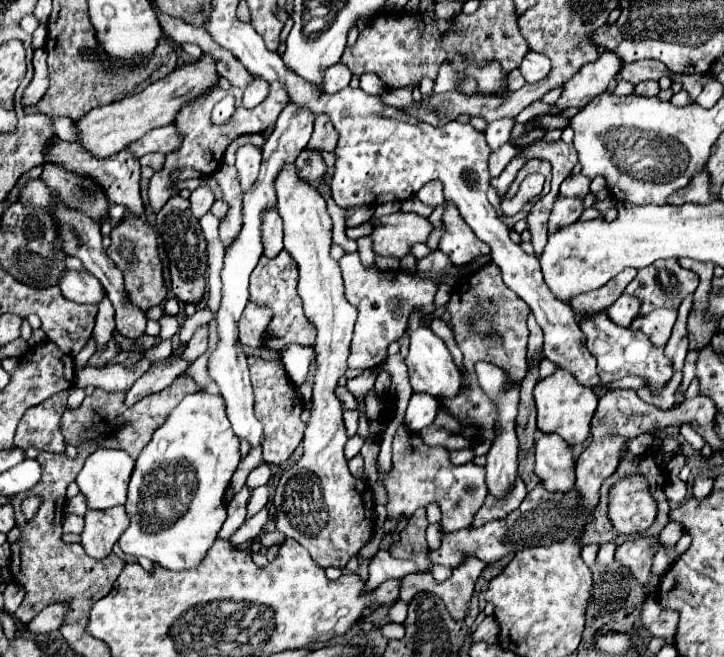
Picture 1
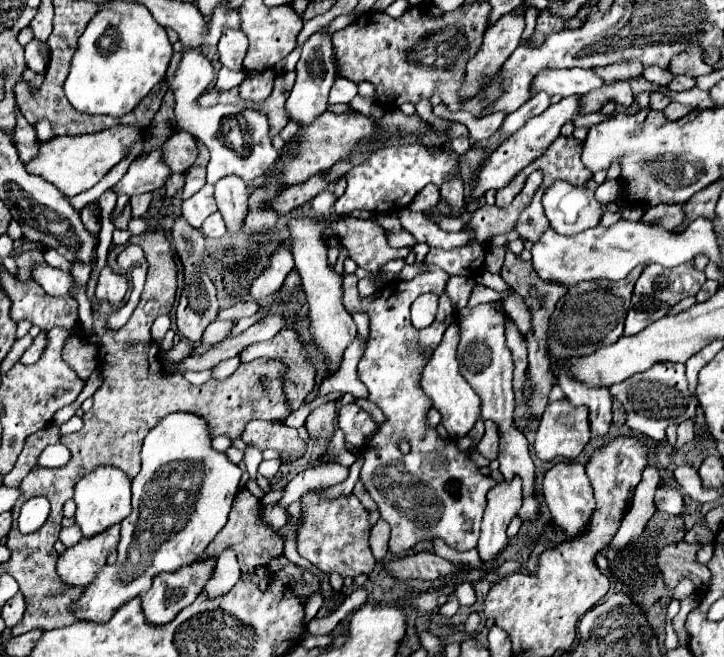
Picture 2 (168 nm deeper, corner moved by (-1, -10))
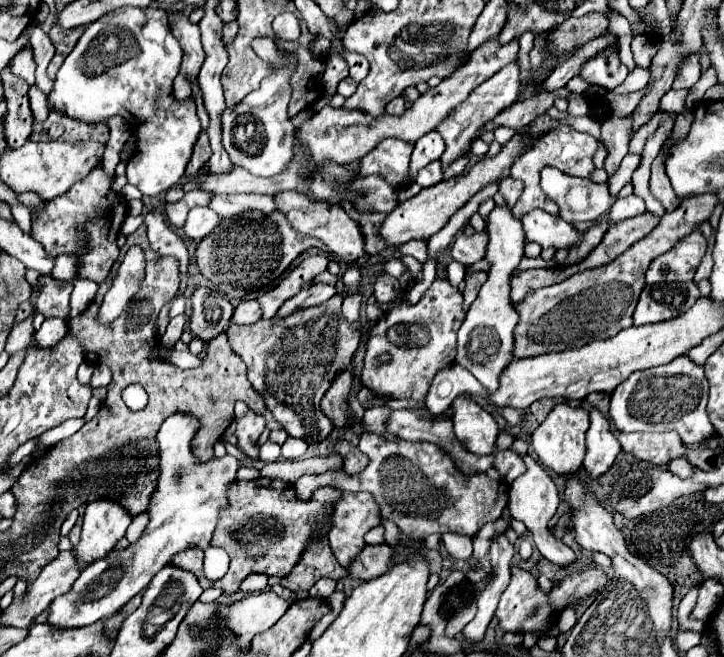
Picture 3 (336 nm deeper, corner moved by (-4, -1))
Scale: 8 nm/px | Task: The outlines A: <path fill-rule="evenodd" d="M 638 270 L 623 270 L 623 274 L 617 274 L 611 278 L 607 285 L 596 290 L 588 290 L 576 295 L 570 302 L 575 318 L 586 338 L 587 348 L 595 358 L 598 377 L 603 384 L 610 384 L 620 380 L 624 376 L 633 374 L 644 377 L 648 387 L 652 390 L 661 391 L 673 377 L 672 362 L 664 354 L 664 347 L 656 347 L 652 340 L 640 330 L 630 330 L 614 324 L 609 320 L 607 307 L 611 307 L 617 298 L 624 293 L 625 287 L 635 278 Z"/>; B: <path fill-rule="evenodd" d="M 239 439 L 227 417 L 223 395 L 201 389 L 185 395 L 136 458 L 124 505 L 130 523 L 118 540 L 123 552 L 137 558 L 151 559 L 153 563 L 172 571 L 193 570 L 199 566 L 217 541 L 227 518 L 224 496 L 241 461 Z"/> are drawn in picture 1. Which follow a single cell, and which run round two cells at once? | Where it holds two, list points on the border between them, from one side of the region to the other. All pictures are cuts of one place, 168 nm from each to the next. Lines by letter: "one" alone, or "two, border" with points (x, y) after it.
A: two, border (604, 312), (586, 312), (579, 318), (579, 321)
B: one

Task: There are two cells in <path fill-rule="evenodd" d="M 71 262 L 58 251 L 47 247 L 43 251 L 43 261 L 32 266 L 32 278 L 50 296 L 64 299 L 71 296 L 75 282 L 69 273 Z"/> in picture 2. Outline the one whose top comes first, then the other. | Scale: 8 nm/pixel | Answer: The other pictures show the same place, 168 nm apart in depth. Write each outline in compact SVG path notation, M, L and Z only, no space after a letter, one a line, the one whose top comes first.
M44 248L43 261L46 261L46 263L53 268L58 268L64 272L70 271L71 262L64 259L64 256L61 256L61 254L59 254L59 252L54 250L53 248Z
M39 261L32 266L32 278L36 284L44 289L50 296L64 299L71 296L75 282L69 272L53 268L46 261Z

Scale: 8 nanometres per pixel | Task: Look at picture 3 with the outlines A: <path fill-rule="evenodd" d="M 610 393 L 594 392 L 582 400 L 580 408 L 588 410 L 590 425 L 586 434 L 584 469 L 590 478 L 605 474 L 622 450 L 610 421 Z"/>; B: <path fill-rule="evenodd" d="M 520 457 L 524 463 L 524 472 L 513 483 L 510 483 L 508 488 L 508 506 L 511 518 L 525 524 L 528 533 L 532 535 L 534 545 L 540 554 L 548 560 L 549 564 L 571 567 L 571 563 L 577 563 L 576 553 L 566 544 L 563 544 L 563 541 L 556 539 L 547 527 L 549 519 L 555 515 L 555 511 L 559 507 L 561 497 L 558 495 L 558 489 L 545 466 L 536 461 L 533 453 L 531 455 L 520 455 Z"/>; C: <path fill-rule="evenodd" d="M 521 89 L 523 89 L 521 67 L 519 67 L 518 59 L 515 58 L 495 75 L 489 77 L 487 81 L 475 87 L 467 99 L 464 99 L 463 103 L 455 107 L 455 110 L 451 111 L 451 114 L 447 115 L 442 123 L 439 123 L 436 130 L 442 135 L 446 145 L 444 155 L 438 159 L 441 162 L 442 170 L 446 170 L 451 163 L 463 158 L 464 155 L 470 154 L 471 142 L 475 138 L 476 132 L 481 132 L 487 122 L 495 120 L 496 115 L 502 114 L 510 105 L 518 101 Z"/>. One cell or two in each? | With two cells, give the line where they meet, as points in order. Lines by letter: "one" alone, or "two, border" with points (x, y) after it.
A: two, border (585, 401), (590, 405), (596, 406), (609, 418)
B: one
C: one

